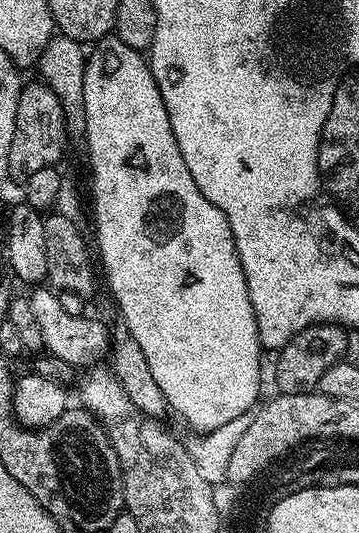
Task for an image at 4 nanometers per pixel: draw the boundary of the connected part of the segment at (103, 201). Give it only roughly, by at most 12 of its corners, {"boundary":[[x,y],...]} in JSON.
{"boundary":[[149,59],[85,64],[94,246],[167,405],[249,413],[262,355],[224,213]]}

